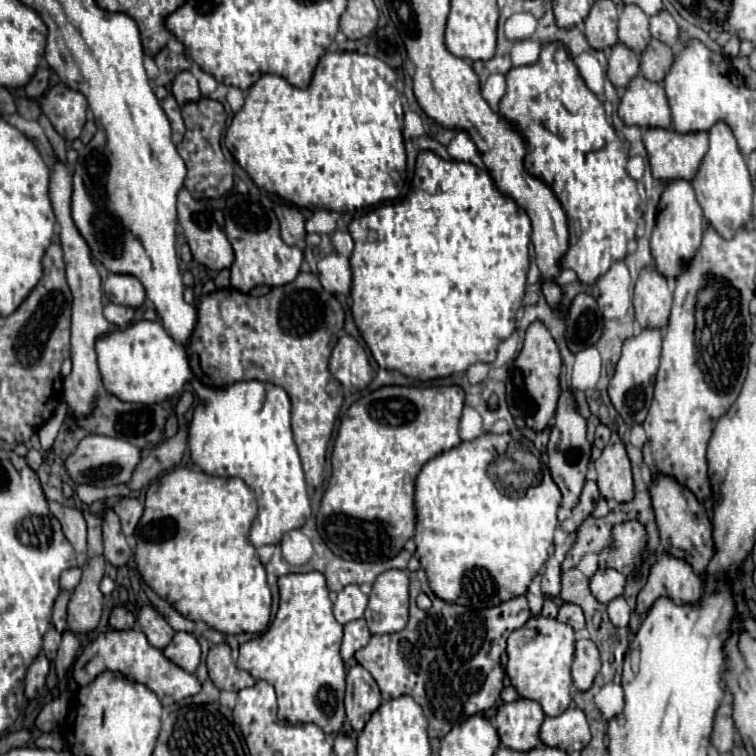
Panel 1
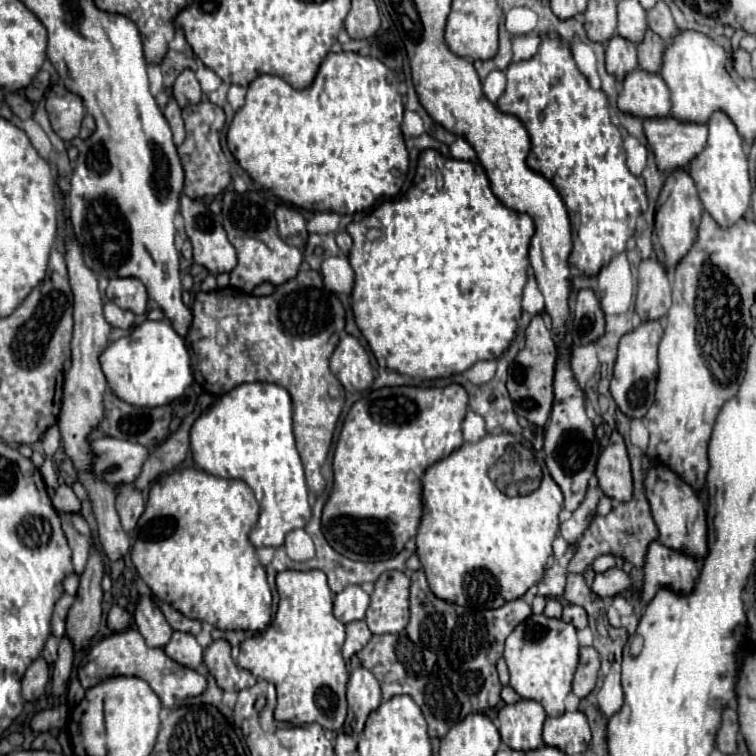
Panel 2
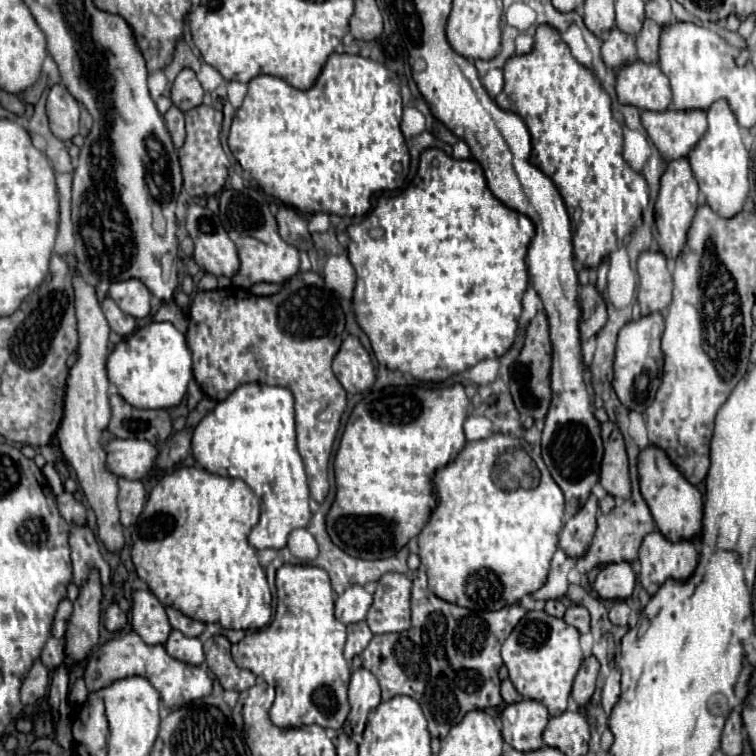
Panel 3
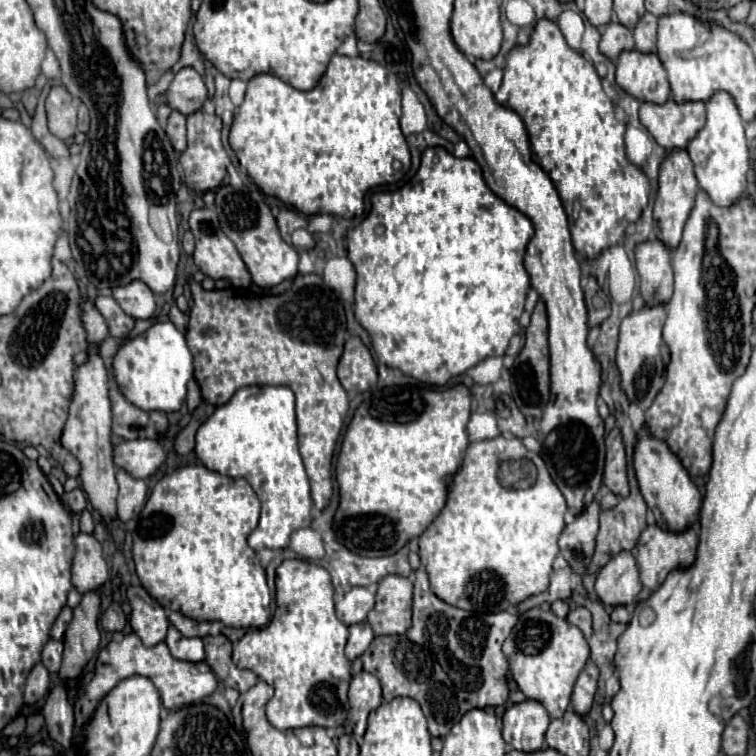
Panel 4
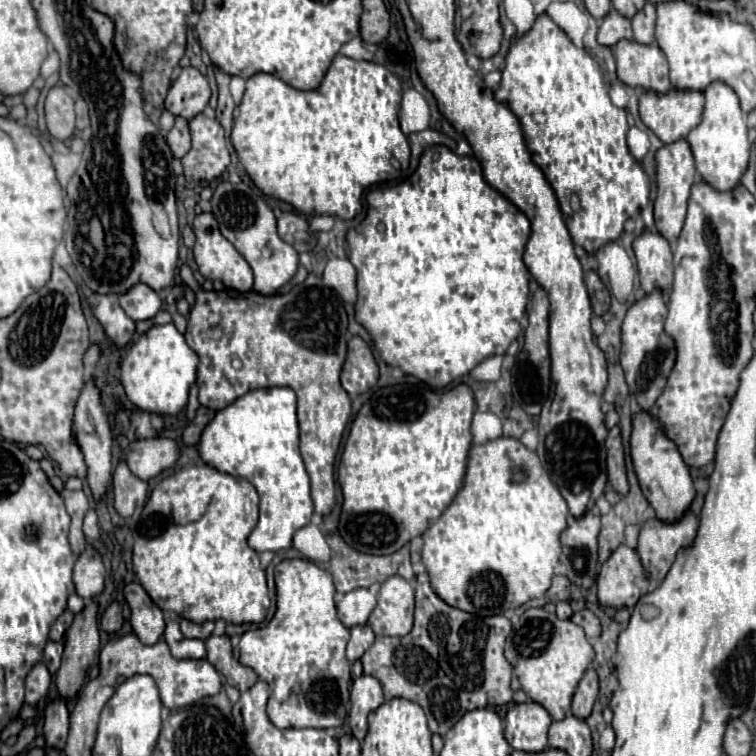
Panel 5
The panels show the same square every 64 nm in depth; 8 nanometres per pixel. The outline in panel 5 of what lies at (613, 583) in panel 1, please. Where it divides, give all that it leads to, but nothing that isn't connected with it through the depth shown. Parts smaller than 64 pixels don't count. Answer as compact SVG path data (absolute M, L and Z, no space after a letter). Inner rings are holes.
M618 546L602 564L598 574L598 602L612 608L632 608L640 596L648 594L652 582L644 576L644 568L636 552L628 546Z

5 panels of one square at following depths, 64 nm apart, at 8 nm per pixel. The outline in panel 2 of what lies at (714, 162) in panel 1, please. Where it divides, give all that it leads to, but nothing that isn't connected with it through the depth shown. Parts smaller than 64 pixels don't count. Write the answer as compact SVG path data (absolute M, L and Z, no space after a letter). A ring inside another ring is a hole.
M714 112L708 122L708 144L700 152L698 158L692 160L688 172L696 182L700 202L708 214L718 222L718 226L734 226L740 218L746 216L750 208L750 176L748 176L748 160L742 150L742 138L736 132L736 126L722 112Z

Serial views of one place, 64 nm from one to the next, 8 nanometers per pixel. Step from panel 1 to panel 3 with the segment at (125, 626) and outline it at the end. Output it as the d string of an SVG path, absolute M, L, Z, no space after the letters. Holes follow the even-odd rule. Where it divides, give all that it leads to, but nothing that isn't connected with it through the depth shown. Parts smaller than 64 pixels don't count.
M112 604L106 614L104 614L104 626L110 630L110 632L118 632L122 630L124 626L128 624L128 616L120 610L118 604Z

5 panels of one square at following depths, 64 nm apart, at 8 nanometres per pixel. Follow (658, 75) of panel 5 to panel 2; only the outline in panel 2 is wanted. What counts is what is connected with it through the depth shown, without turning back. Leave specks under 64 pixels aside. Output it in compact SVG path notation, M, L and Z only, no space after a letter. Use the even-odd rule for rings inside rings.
M644 70L630 72L622 82L622 92L618 96L620 112L644 118L668 118L670 114L670 94L662 76L648 74Z

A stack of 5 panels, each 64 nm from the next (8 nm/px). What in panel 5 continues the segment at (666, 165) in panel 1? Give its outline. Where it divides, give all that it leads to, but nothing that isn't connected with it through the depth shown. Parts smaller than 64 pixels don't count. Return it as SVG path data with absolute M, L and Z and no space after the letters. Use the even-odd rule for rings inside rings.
M670 90L664 96L644 92L640 96L640 118L642 122L662 140L662 144L672 144L678 140L684 140L692 128L700 124L704 112L704 94L702 92L692 92L692 90Z

